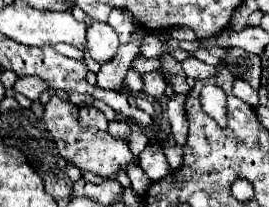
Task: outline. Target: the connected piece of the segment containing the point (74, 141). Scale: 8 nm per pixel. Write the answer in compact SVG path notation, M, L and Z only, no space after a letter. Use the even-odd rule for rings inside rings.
M52 96L46 104L44 122L56 140L56 146L60 154L74 162L80 170L88 170L94 174L100 174L102 178L116 178L120 172L126 172L128 166L136 164L136 156L130 150L130 142L126 138L114 138L108 132L96 130L96 128L80 128L78 126L78 106L74 106L68 100L62 100L60 96Z

